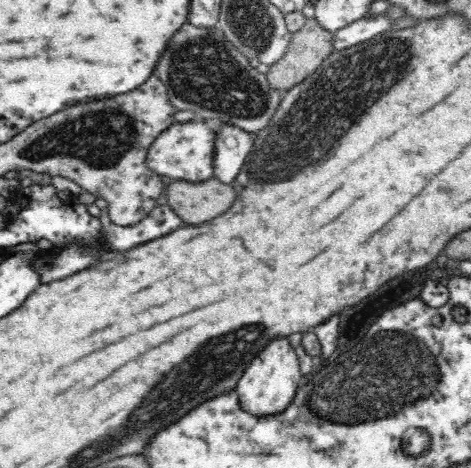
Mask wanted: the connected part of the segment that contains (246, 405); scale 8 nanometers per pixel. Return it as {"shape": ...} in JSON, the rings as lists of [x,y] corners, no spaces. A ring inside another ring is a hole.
{"shape":[[[288,339],[274,340],[266,350],[262,352],[262,360],[254,362],[252,368],[248,368],[242,378],[238,380],[238,400],[242,410],[254,418],[266,418],[286,412],[286,408],[294,402],[294,396],[300,388],[302,373],[299,369],[299,359],[295,350],[290,347]]]}

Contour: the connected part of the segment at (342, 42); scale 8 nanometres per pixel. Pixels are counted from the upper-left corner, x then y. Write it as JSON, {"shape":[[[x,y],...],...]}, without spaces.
{"shape":[[[384,14],[375,19],[362,18],[346,25],[333,34],[331,42],[333,51],[346,50],[351,46],[356,46],[366,42],[379,34],[390,30],[390,23],[394,20],[388,19]]]}

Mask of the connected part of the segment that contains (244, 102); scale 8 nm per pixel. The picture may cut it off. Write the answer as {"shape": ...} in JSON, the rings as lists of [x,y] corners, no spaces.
{"shape":[[[186,22],[172,40],[174,42],[158,64],[170,106],[176,111],[190,111],[196,119],[236,125],[251,133],[257,133],[269,123],[283,94],[270,91],[265,74],[250,66],[250,60],[227,42],[219,27],[204,30]]]}

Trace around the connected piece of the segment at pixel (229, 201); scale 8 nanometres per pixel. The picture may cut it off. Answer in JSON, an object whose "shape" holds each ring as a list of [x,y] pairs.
{"shape":[[[216,178],[204,182],[172,182],[166,186],[168,206],[186,222],[200,224],[224,214],[234,204],[234,188]]]}

